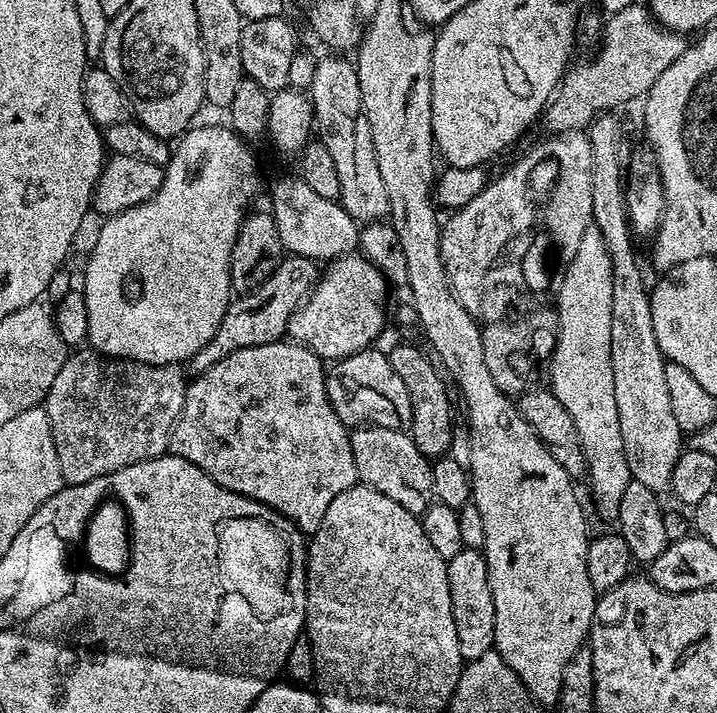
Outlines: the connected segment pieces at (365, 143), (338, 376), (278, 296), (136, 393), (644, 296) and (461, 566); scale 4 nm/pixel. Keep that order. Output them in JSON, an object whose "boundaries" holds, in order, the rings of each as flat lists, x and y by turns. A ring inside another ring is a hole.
{"boundaries":[[[324,54,312,72,312,115,314,128,320,131,319,143,330,150,338,169,339,203,357,222,383,221,388,216,386,185,378,170,378,158,370,138,362,106,362,90,358,86,356,65,340,54],[348,59,348,60,344,60]],[[375,347,366,348,364,351,347,356,345,360,337,360,327,369,324,385,326,394,330,400,330,406,334,408,334,414,344,424,349,426,382,426,399,432,407,430,412,421,412,407,410,406,410,394,406,394,406,382,398,378,394,366,390,366,387,355,382,351,376,352]],[[289,255,281,260,280,266,252,292,237,295,229,303,218,330,214,330,214,338,198,350,191,360,187,361,189,373,199,374,210,370,214,362,222,362,222,358,230,358,234,350,246,350,250,346,272,344,276,340,284,340,288,323,297,308,304,303,304,297,312,290,312,285,318,279,318,264,315,260,307,260,301,256],[192,371,192,372,191,372]],[[76,350,58,370,42,407,50,418,65,485,90,482,168,452,172,427,184,405,186,372,175,364,139,364]],[[605,114,597,116,586,129,586,135,590,142,590,198,592,199,592,224,600,229,600,233,604,236,606,242,606,250,610,254,610,266,612,267,612,277,614,278,614,302,610,305,610,366,614,370,614,402,618,402,618,422,621,423,622,442,625,443,626,463,630,468,632,479,642,482,642,486,650,486,650,490,654,490,657,494,664,494,672,487,671,476,675,468,675,463,682,451,682,433,678,426,678,421,674,418,674,413,670,406,669,391,666,390,666,361,662,350,658,346,658,338,654,338,654,322,652,321,652,297,650,295,649,285,644,285,644,276,640,273,640,264,636,261,636,248,632,229,628,227,628,206,624,203,624,189,626,187,625,181,622,179,622,172,620,176,620,124,615,120,615,115]],[[462,549,448,561,450,606,454,614,454,630,458,630,458,650,467,662,482,658,494,648,494,594,490,594,490,574,483,551]]]}

